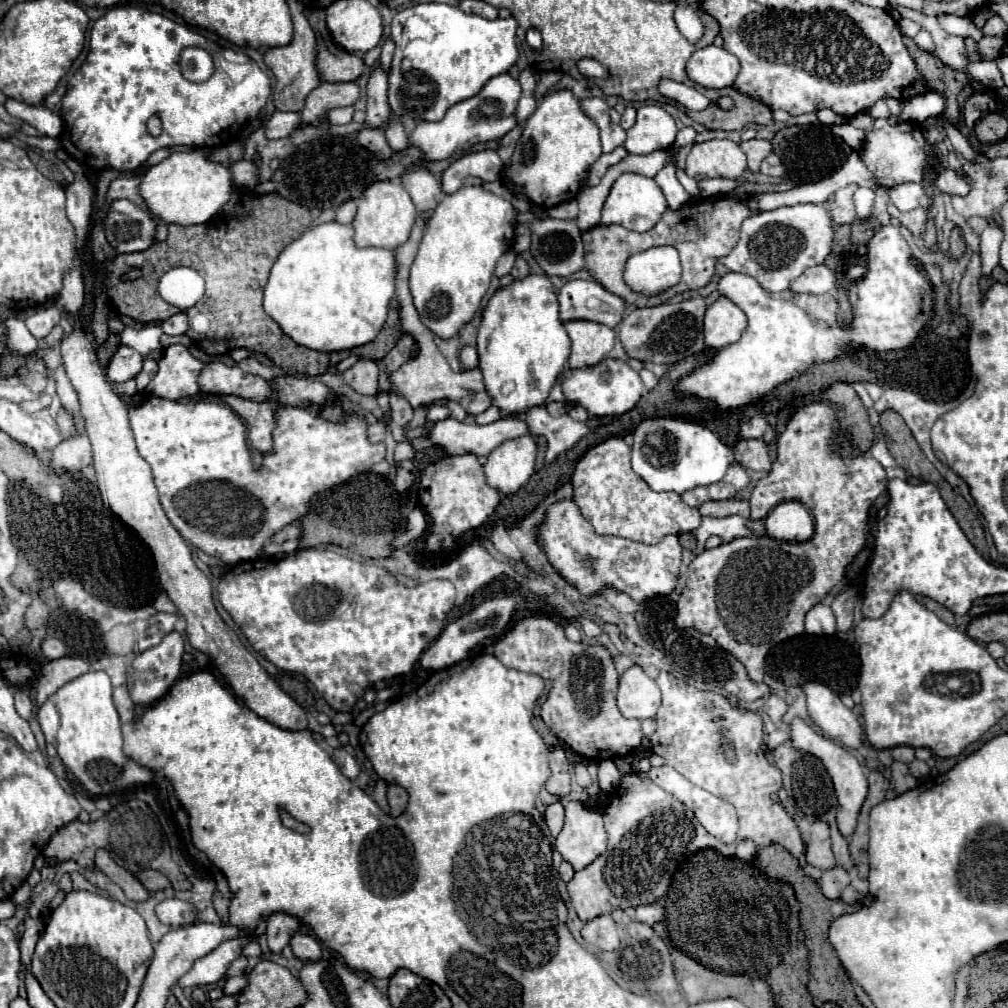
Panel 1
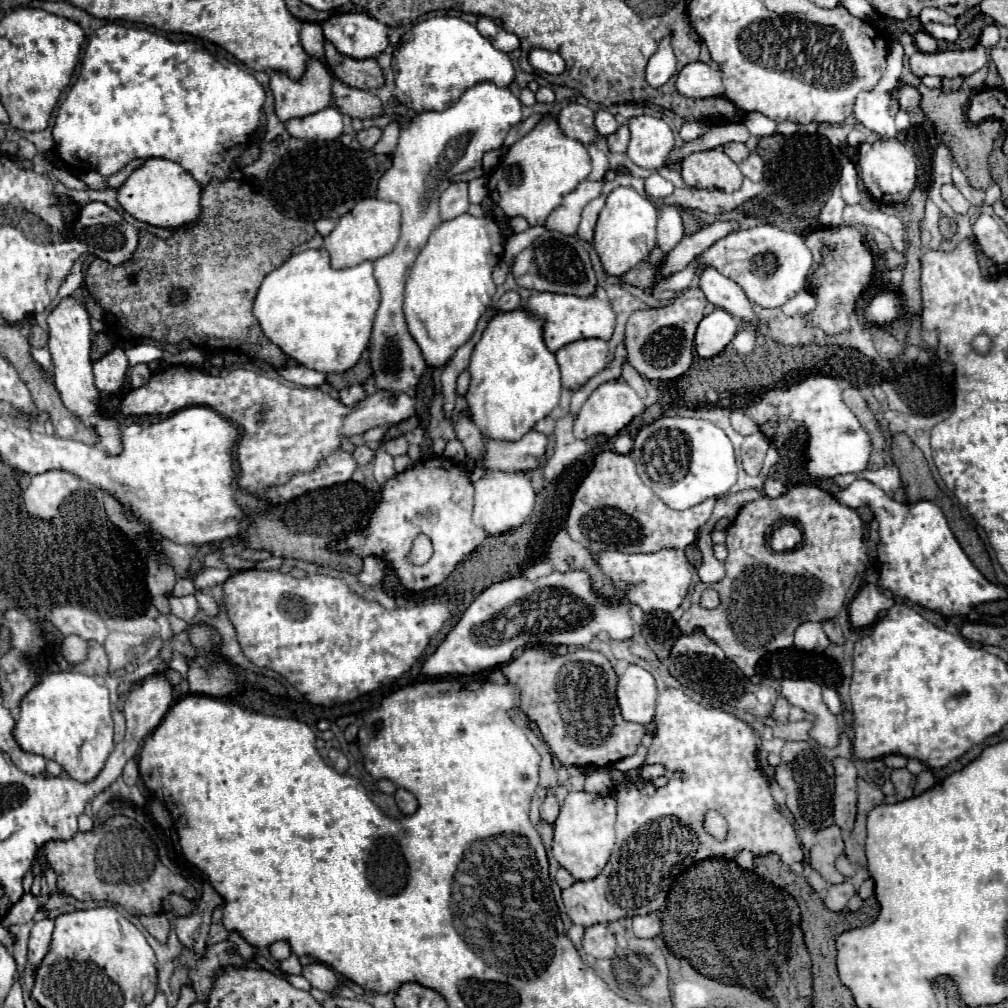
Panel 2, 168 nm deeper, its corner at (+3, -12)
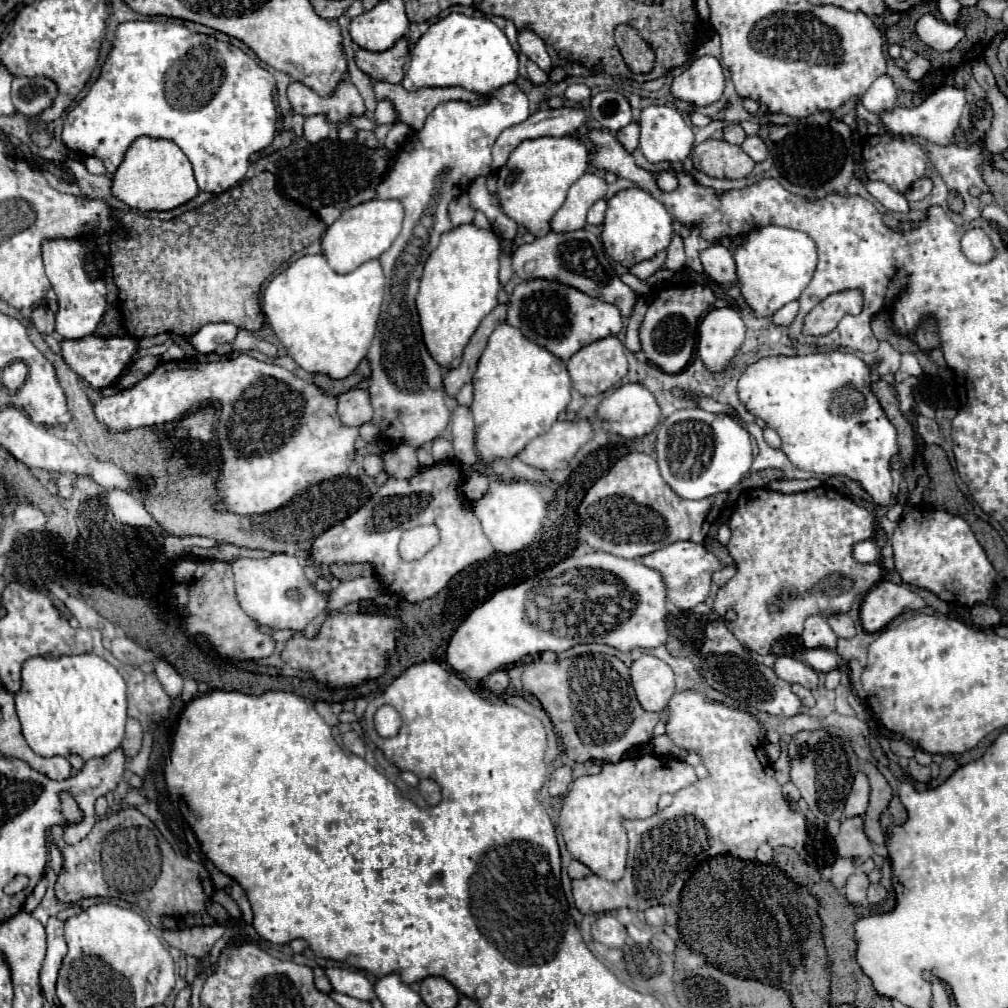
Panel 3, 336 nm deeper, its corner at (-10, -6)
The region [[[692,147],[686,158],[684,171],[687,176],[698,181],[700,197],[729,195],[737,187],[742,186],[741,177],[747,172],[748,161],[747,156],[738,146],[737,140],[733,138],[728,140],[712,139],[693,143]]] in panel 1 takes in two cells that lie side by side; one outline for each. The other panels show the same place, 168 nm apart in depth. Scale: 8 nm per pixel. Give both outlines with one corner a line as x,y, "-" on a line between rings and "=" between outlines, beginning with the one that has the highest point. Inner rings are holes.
712,139
693,143
684,171
697,181
741,179
748,169
747,156
735,139
=
703,179
698,181
698,185
701,191
700,197
711,197
729,195
737,187
742,186
742,181
741,179

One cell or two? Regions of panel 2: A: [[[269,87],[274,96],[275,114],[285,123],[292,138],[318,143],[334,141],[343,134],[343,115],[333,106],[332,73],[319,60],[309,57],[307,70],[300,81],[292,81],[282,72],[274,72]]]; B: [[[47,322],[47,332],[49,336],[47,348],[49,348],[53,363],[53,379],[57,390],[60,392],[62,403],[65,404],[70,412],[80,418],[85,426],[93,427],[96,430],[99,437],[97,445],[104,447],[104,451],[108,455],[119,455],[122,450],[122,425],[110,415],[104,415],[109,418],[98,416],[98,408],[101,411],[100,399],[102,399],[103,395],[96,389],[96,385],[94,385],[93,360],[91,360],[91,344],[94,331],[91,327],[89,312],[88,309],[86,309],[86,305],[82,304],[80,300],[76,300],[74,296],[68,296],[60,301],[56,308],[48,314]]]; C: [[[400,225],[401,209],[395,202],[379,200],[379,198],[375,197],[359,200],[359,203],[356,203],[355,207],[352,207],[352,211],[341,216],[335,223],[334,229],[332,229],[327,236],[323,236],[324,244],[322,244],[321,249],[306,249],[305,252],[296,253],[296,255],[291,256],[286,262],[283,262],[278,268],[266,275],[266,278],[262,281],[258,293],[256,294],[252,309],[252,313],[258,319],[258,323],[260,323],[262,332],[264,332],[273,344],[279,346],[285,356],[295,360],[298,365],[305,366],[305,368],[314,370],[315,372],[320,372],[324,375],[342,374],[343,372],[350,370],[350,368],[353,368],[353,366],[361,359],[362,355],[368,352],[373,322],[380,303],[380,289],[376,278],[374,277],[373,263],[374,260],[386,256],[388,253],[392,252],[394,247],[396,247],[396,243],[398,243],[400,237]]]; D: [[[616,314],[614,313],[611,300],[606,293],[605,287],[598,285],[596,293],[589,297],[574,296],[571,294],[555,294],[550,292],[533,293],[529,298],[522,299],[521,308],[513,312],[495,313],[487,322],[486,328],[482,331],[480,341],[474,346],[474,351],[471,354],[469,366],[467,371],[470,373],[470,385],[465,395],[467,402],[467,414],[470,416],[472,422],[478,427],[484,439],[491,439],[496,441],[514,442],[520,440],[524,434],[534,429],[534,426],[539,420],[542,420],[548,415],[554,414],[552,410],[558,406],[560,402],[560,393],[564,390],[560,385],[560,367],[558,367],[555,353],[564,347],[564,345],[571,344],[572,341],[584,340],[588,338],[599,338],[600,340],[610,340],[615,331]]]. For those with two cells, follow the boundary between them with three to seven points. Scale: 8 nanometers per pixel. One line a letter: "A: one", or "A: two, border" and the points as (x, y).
A: two, border (332, 105), (314, 111), (311, 114), (292, 117), (285, 123)
B: one
C: two, border (321, 249), (328, 254), (330, 264), (334, 268), (353, 266), (365, 260), (373, 262)
D: two, border (521, 308), (542, 321), (541, 336), (543, 342), (554, 353)

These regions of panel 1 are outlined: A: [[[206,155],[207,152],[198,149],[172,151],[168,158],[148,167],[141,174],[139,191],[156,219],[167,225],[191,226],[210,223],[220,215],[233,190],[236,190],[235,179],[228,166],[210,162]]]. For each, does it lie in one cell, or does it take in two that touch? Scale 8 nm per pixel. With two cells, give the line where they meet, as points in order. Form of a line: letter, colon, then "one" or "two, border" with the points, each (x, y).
A: one

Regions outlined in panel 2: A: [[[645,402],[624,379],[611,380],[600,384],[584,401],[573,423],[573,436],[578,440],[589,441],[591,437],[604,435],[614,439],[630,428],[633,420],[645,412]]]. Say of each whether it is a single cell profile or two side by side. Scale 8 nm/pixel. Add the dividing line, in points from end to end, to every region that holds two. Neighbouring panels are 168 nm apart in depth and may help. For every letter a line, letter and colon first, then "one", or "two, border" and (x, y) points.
A: one

